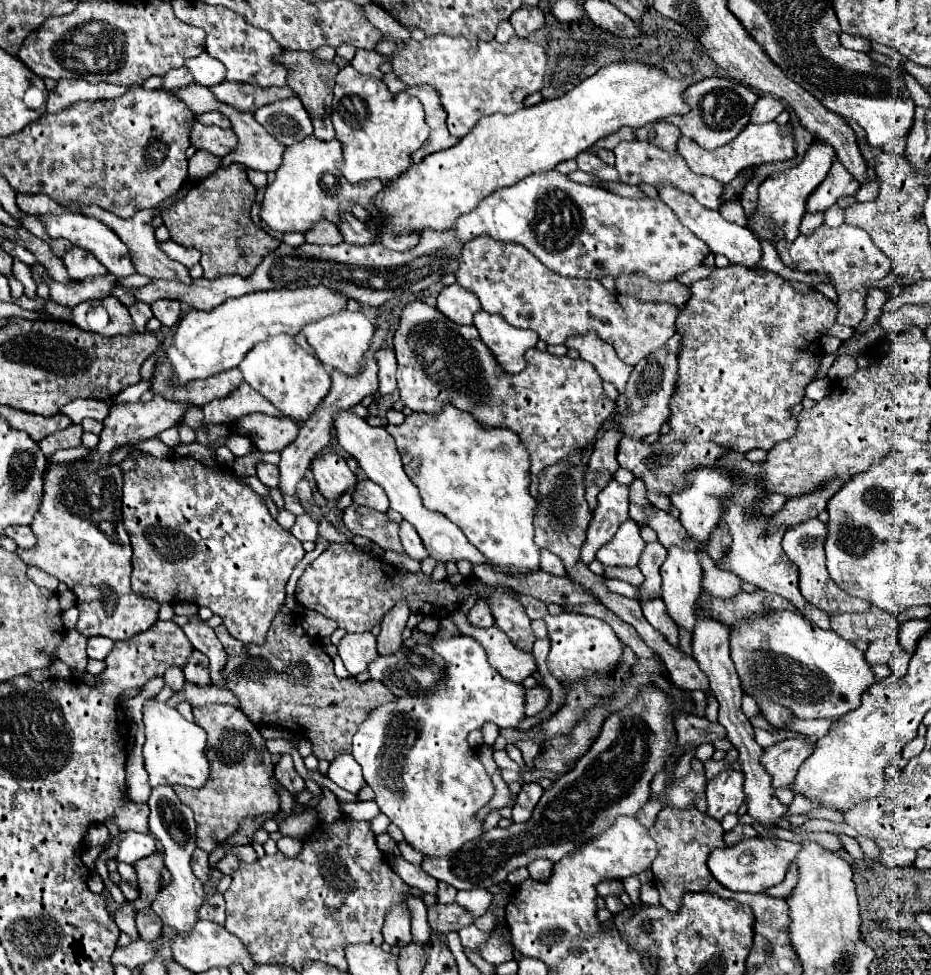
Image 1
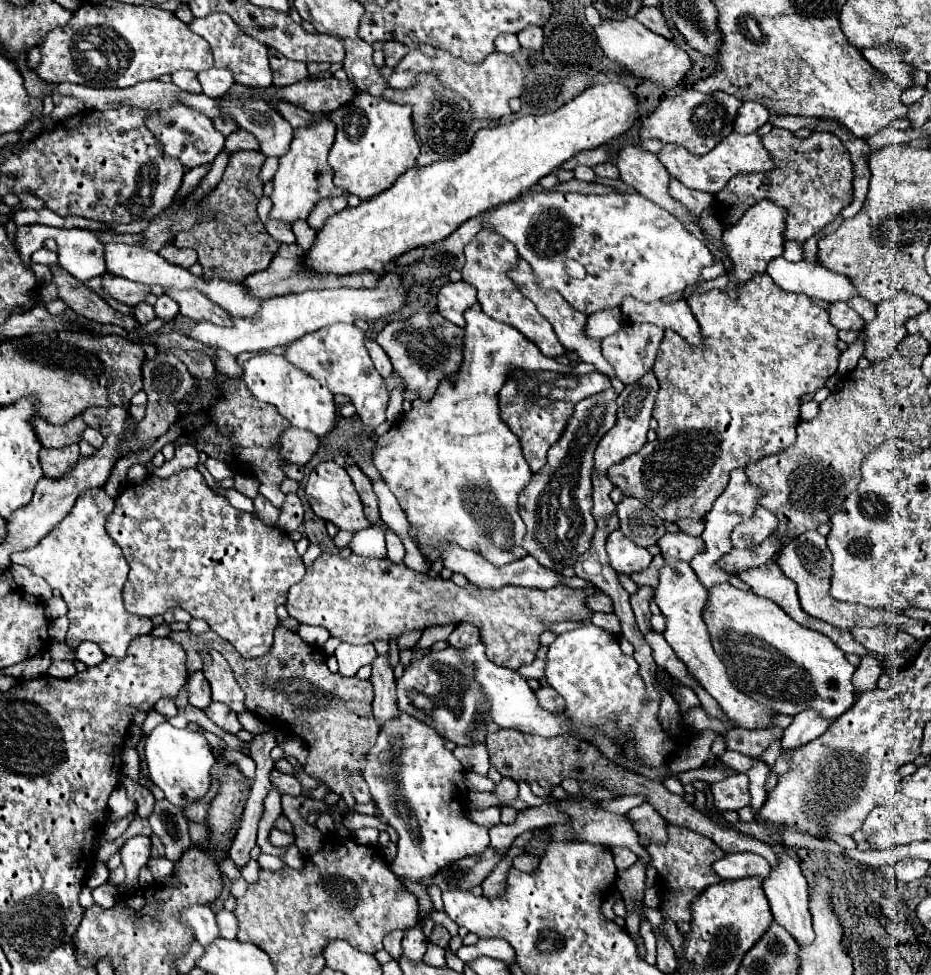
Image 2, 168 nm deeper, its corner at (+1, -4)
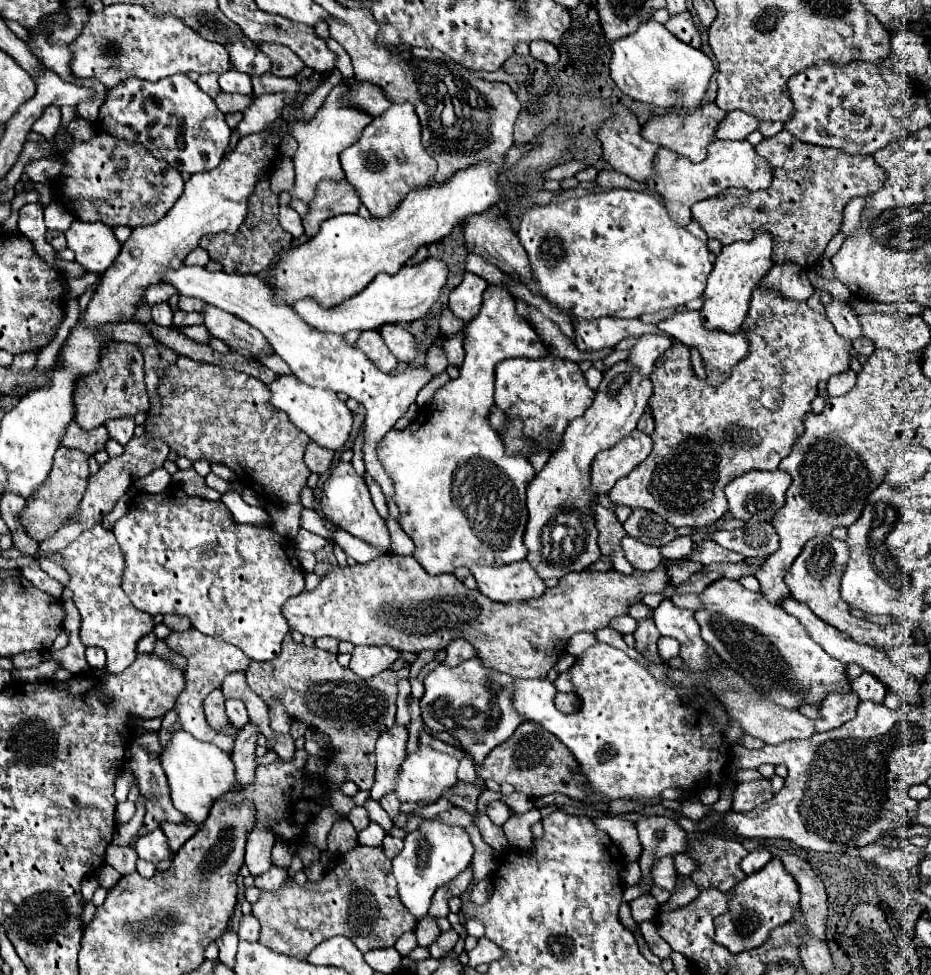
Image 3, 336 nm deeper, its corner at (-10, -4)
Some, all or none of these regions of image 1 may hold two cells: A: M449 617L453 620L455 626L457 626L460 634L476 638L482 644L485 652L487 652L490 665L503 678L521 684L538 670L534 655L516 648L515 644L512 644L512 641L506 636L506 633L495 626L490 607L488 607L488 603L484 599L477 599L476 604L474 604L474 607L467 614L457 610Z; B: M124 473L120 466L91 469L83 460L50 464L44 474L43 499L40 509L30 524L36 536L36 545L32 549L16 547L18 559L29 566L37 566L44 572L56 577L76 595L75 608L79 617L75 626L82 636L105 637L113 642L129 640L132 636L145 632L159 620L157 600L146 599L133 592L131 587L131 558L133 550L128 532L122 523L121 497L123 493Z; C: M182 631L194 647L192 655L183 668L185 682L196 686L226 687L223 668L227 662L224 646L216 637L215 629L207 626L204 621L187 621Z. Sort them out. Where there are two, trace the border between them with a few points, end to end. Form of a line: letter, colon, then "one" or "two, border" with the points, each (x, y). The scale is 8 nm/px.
A: two, border (466, 614), (465, 618), (477, 627), (494, 626)
B: one
C: two, border (194, 650), (201, 651), (207, 657), (208, 674), (211, 684)

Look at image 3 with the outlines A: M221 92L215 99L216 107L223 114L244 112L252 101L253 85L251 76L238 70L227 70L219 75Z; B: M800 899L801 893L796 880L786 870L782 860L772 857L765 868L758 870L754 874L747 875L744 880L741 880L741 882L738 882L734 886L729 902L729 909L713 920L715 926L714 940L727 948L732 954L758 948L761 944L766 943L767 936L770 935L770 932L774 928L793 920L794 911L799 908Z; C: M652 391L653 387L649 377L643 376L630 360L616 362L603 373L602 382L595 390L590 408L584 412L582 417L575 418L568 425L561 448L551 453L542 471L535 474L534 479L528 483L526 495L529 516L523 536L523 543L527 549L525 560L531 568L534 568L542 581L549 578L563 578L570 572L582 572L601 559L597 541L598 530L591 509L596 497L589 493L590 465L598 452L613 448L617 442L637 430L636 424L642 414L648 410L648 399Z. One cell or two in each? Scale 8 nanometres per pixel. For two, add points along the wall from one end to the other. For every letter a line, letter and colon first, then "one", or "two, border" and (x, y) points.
A: two, border (221, 91), (236, 93), (251, 95)
B: one
C: one

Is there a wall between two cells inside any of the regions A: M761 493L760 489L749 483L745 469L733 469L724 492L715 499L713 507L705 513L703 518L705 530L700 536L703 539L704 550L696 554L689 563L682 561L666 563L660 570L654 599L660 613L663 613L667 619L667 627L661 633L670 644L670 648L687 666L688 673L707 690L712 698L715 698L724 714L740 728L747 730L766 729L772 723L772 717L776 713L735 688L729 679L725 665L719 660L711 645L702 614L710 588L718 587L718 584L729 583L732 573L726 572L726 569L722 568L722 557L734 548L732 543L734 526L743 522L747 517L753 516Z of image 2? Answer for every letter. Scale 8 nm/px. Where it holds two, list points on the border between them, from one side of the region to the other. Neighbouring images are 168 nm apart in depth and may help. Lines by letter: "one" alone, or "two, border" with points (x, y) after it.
A: two, border (689, 563), (689, 567), (707, 591)

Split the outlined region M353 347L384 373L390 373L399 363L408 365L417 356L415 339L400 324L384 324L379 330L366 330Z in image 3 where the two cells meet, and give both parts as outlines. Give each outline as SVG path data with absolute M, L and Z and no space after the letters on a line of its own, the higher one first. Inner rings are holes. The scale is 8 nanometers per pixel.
M384 324L378 330L384 344L397 358L398 363L413 362L417 356L416 341L400 324Z
M378 330L362 332L353 347L359 352L363 352L363 355L367 356L367 360L371 360L371 363L384 373L390 373L399 364L397 358L384 344Z

